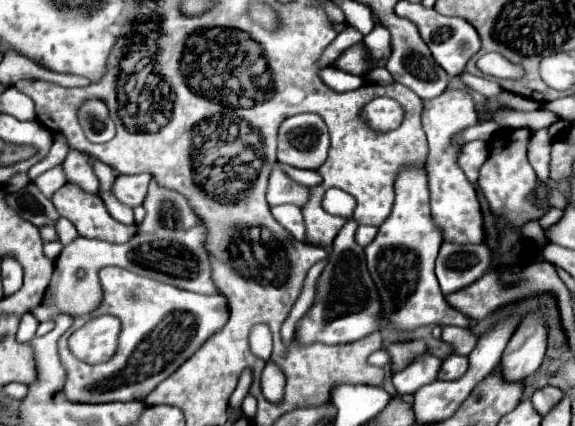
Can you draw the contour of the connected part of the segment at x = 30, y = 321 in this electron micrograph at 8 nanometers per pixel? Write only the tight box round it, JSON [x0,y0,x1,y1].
[18,313,38,343]

